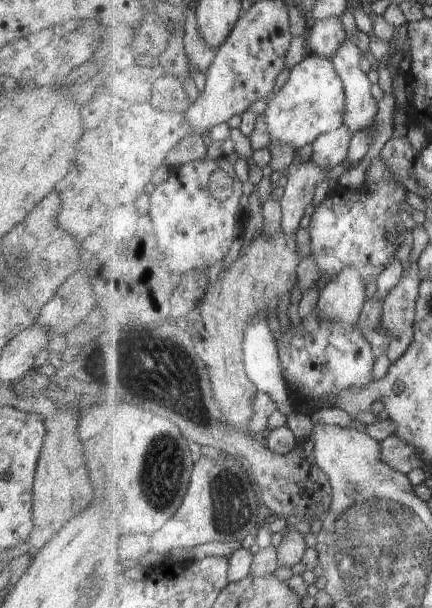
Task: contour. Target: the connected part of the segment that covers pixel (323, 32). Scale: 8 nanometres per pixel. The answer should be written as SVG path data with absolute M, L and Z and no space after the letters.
M326 18L311 24L308 44L312 54L331 58L346 42L346 30L340 18Z

